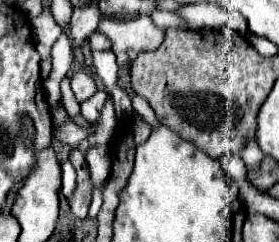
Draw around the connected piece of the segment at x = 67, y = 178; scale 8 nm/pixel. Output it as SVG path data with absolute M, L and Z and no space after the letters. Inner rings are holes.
M70 161L62 163L62 193L68 197L76 187L76 171Z

